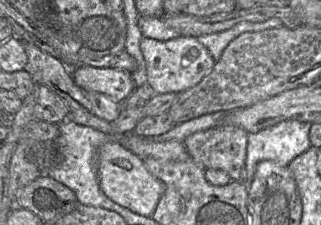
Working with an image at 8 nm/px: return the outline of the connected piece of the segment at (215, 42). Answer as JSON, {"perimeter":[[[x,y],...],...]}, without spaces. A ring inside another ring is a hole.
{"perimeter":[[[277,17],[262,22],[242,21],[227,30],[202,35],[197,37],[197,39],[209,50],[214,61],[217,62],[228,44],[242,33],[263,31],[281,27],[282,25],[282,21]]]}

